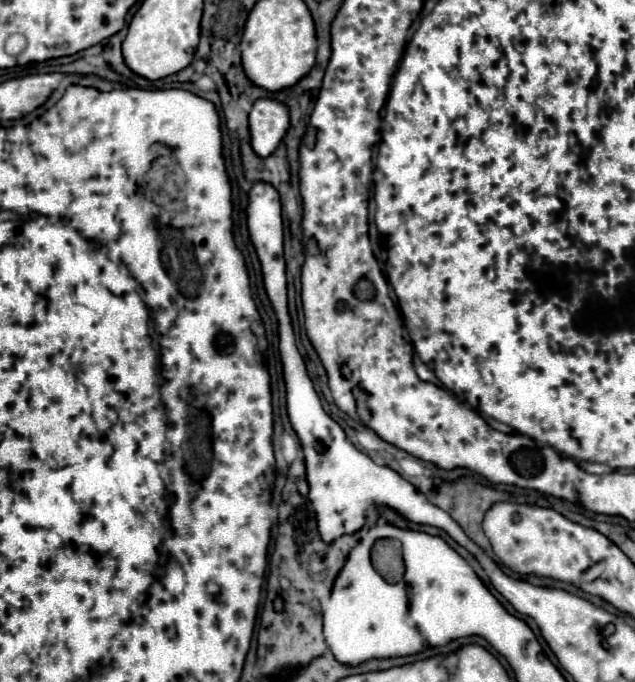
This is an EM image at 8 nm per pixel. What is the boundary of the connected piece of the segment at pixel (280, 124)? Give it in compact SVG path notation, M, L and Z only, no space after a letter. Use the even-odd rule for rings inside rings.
M259 99L249 113L251 147L259 157L269 157L291 125L289 107L277 99Z

